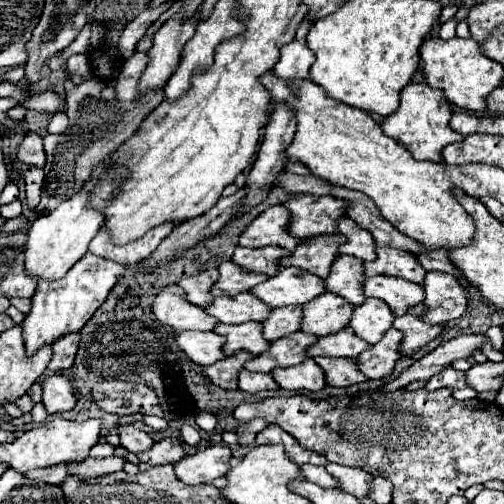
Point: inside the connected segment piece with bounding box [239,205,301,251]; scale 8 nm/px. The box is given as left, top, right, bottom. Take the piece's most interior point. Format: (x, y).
(270, 228)

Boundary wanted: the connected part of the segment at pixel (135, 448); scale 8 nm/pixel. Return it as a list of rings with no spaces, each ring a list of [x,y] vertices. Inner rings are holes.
[[[121,425],[119,427],[119,437],[121,437],[121,445],[129,451],[129,453],[143,453],[143,451],[147,451],[147,449],[151,449],[153,447],[153,439],[147,435],[147,433],[143,433],[143,431],[139,431],[139,429],[135,429],[133,425]]]

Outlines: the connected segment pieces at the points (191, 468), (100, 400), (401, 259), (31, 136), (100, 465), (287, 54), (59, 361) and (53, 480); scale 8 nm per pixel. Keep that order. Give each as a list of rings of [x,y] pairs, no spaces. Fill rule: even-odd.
[[[211,445],[201,453],[189,455],[175,465],[175,473],[185,485],[209,483],[217,477],[225,477],[231,469],[229,465],[231,449],[227,445]]]
[[[103,381],[93,387],[93,397],[101,409],[107,413],[117,413],[117,415],[133,415],[133,413],[143,413],[143,415],[157,415],[157,417],[167,417],[165,411],[161,409],[157,401],[157,393],[139,383],[125,383],[125,381]]]
[[[381,247],[377,249],[377,259],[371,263],[365,263],[365,275],[375,277],[375,275],[393,275],[393,277],[403,277],[413,283],[423,283],[425,279],[425,269],[417,261],[413,253],[393,249],[393,247]]]
[[[33,131],[27,133],[19,151],[17,151],[17,159],[19,159],[19,163],[43,169],[45,167],[45,151],[43,151],[41,135],[37,135]]]
[[[87,457],[85,461],[69,463],[69,471],[77,477],[91,479],[91,477],[103,477],[103,475],[109,475],[115,471],[123,471],[125,463],[127,463],[125,457],[105,457],[105,459]]]
[[[291,41],[281,49],[281,59],[273,67],[273,75],[283,81],[307,79],[313,61],[315,61],[315,55],[311,53],[311,49],[305,47],[305,43]]]
[[[71,333],[71,335],[65,335],[63,339],[55,341],[49,369],[53,369],[53,371],[69,369],[73,365],[73,361],[75,361],[75,353],[77,353],[79,341],[81,341],[79,333]]]
[[[59,463],[59,465],[53,465],[53,467],[45,467],[45,469],[39,469],[39,471],[33,471],[31,475],[27,477],[33,477],[33,479],[39,479],[39,481],[47,481],[51,485],[61,485],[71,473],[67,471],[67,463]]]

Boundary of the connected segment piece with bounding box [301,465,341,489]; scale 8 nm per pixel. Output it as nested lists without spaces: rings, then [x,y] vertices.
[[[301,465],[305,477],[311,481],[311,483],[317,483],[319,487],[327,487],[327,489],[341,489],[339,481],[333,479],[325,467],[313,467],[313,465]]]

